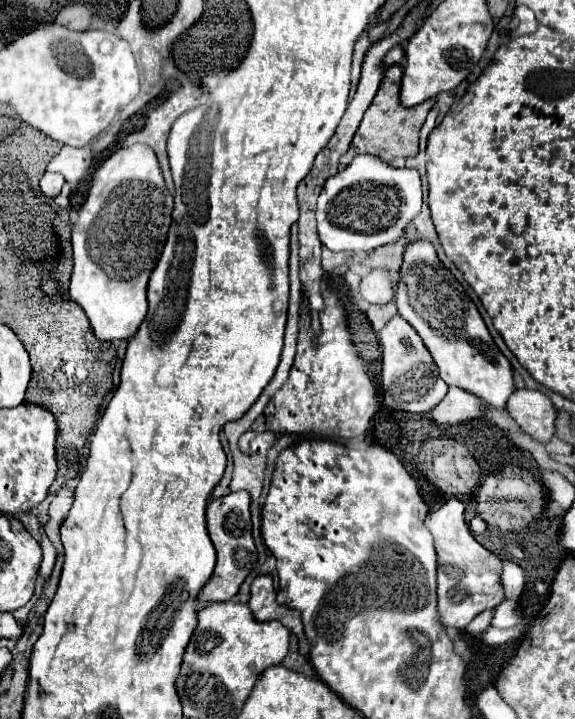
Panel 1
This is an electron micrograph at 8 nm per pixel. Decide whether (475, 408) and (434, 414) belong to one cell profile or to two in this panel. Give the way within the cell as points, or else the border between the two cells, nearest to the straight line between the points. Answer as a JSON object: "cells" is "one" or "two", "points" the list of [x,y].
{"cells":"one","points":[[454,411]]}

